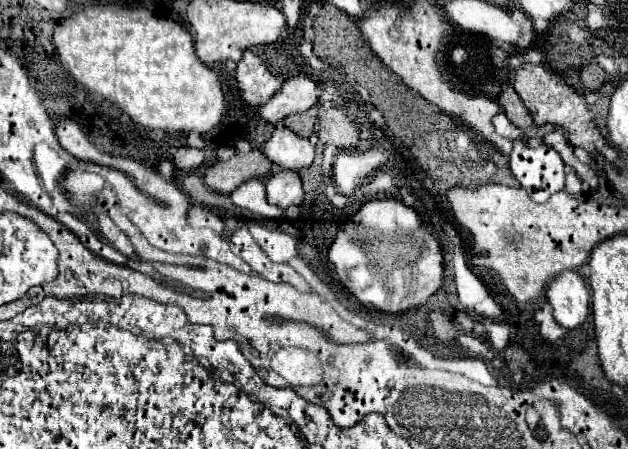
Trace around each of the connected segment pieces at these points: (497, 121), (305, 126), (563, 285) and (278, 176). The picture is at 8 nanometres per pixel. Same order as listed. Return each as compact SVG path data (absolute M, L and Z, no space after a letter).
M505 113L495 115L495 117L493 117L493 125L495 125L495 131L497 131L501 137L505 137L505 139L511 139L511 141L515 141L515 139L525 139L525 135L521 133L521 129L517 129L517 127L505 117Z
M317 107L309 109L309 111L305 111L305 113L289 115L289 117L285 117L285 121L283 121L283 123L285 123L287 127L291 127L293 131L295 131L295 127L297 127L297 131L311 135L315 121L317 121Z
M561 271L545 291L547 301L553 307L553 317L559 325L573 329L581 325L591 307L591 293L587 291L577 271Z
M281 169L267 177L267 199L269 203L287 209L291 205L301 205L305 191L301 185L301 177L297 171Z

